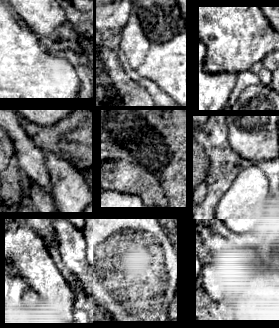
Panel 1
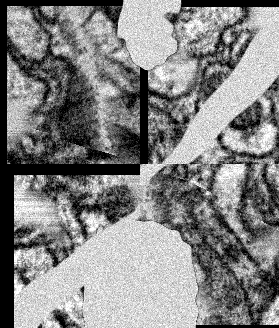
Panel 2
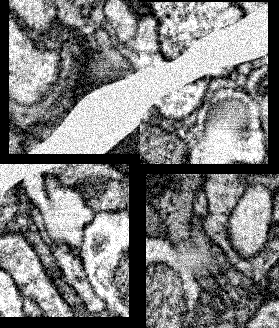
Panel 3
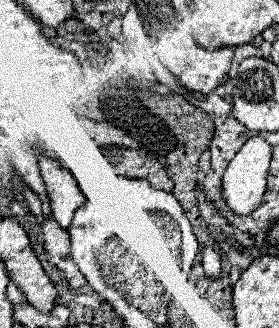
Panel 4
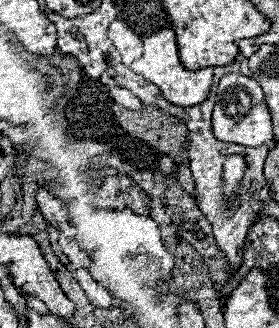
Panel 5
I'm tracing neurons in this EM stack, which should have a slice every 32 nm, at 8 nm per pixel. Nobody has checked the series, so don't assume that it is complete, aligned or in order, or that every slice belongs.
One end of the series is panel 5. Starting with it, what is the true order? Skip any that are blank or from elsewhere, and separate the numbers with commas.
5, 2, 3, 4, 1

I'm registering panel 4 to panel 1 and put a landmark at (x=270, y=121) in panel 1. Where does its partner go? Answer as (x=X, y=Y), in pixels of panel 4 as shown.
(x=275, y=92)

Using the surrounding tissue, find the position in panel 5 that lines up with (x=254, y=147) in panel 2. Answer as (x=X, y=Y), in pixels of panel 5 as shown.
(x=246, y=136)

